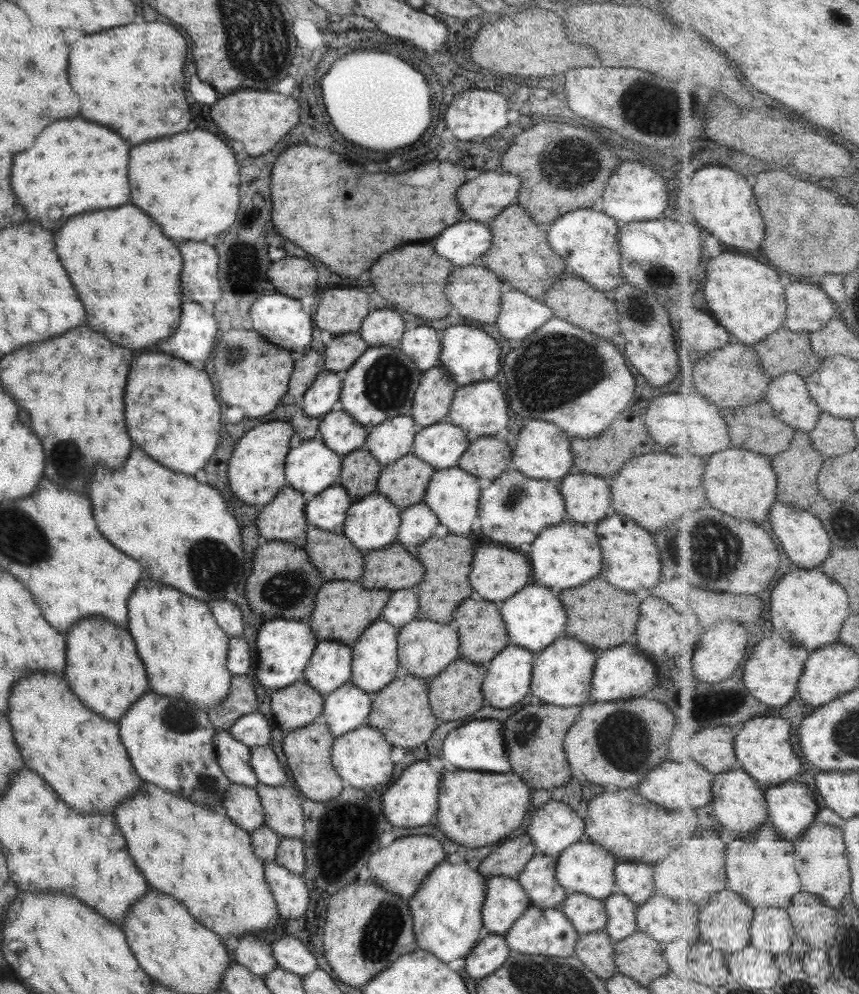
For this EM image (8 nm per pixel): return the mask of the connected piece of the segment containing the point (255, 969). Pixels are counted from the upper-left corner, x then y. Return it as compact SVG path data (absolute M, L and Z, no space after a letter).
M247 935L238 938L233 949L233 960L261 978L277 967L270 943Z

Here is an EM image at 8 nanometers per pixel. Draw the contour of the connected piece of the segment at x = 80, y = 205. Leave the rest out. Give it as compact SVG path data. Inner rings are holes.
M81 118L55 120L33 138L27 150L13 156L11 190L23 206L27 220L35 220L45 230L59 230L73 214L117 208L129 202L127 152L129 146L103 126ZM51 206L61 210L57 222L49 222L47 218Z

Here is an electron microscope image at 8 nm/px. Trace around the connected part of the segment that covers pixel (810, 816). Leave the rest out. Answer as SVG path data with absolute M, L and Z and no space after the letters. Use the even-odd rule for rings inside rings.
M789 780L766 790L770 807L769 822L792 843L814 823L819 813L819 804L813 798L813 790L797 780Z

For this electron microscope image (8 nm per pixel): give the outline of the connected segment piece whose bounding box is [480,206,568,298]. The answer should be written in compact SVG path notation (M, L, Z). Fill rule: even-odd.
M507 206L491 222L491 246L480 256L483 266L490 270L502 282L504 289L515 288L531 298L544 296L549 286L559 283L557 276L567 271L563 260L551 252L545 240L545 232L537 230L525 210L517 206Z

